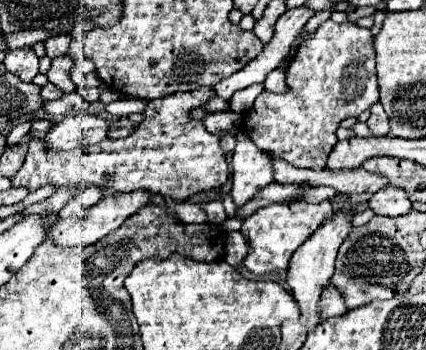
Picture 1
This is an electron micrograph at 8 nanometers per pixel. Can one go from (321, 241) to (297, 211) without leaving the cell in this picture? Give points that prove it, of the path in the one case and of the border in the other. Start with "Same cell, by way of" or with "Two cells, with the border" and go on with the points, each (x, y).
Two cells, with the border (289, 264), (296, 250), (306, 240), (309, 240), (310, 236), (313, 236), (314, 232), (317, 232), (318, 228), (333, 216), (333, 213)

